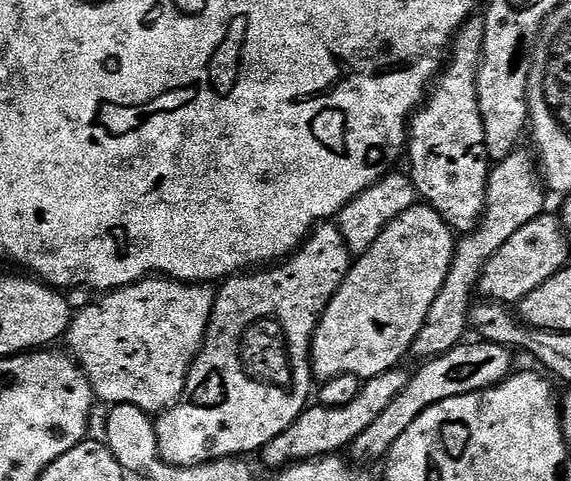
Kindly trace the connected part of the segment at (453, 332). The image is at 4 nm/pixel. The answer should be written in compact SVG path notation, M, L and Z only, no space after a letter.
M518 148L513 151L511 156L507 156L490 169L487 196L485 197L485 214L481 217L479 225L470 234L464 235L453 247L453 259L449 265L447 280L443 280L443 288L439 288L439 296L435 296L435 304L431 304L431 308L427 312L425 327L421 329L419 336L413 342L411 354L412 357L417 357L417 360L438 358L462 345L463 339L466 337L466 335L464 336L465 330L467 334L470 329L469 311L475 302L475 289L478 287L481 273L485 271L487 260L491 260L491 256L495 256L495 252L499 252L499 248L503 248L503 244L507 244L507 240L511 240L511 236L515 236L515 232L519 232L519 228L523 228L523 224L540 218L542 214L546 213L547 187L538 173L538 159L530 151L529 154L524 148Z

